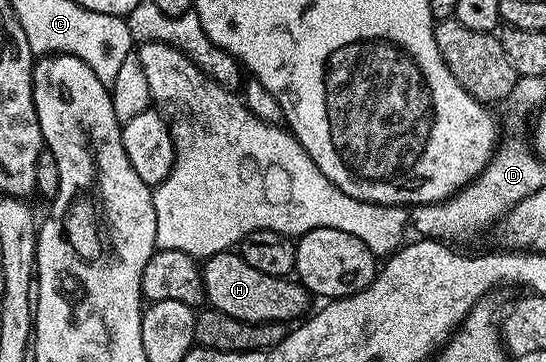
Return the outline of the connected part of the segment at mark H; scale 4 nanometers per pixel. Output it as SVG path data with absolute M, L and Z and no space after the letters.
M224 250L206 257L201 264L201 275L206 303L213 306L214 311L224 312L245 322L295 322L308 315L307 307L313 303L298 279L261 274L261 270L253 270L253 266L249 266L249 262L245 262L245 258L235 250Z

